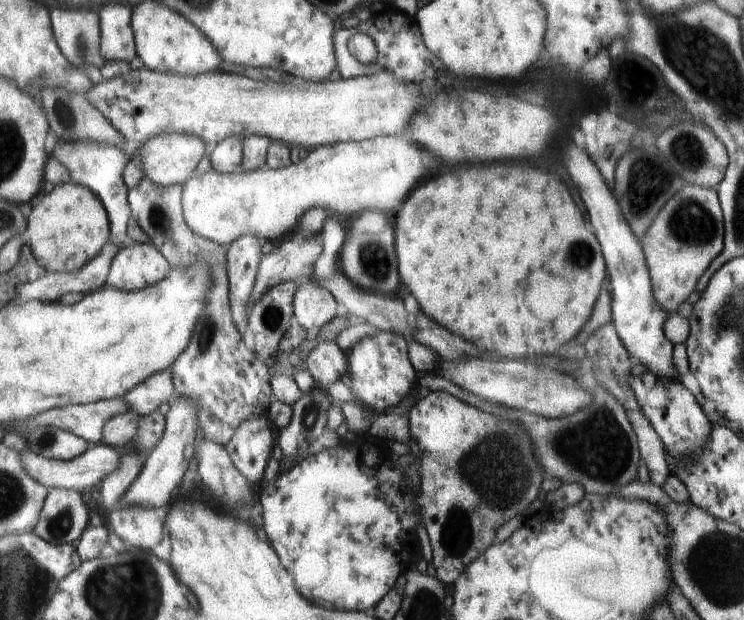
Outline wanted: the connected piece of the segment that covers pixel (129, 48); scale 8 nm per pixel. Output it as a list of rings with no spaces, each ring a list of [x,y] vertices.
[[[102,6],[97,13],[102,31],[99,42],[100,54],[104,61],[126,61],[136,58],[137,50],[133,28],[131,26],[132,6]]]

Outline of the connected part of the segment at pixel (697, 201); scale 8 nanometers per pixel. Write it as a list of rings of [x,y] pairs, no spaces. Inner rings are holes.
[[[684,182],[679,192],[664,205],[660,218],[652,222],[652,230],[642,238],[655,301],[669,314],[686,300],[712,260],[722,252],[726,228],[716,193],[714,189]]]

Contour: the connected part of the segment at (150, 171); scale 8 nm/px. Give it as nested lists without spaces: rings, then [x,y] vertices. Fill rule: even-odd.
[[[162,133],[141,145],[134,141],[128,141],[126,152],[139,154],[145,177],[151,178],[153,183],[160,186],[182,185],[184,180],[190,176],[190,172],[196,168],[196,164],[204,158],[206,143],[204,139],[190,133]]]

